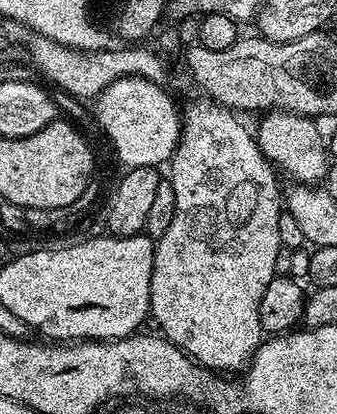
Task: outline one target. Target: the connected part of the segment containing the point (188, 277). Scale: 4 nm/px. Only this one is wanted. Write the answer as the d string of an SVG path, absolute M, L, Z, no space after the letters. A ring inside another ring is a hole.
M195 98L188 108L184 107L181 112L181 131L179 133L179 145L169 161L169 179L173 186L175 195L175 213L173 222L169 222L169 230L158 237L155 246L155 261L153 262L153 274L151 275L151 311L150 315L155 316L159 323L158 331L179 346L186 356L191 357L196 364L202 364L204 368L214 370L219 374L235 374L246 369L251 362L251 356L260 346L265 333L261 326L259 307L261 306L261 294L265 294L265 286L275 277L273 265L276 262L277 250L280 246L279 235L277 234L277 218L281 211L281 188L275 181L276 173L273 166L263 157L259 148L259 141L251 132L238 120L232 109L223 107L206 98Z

